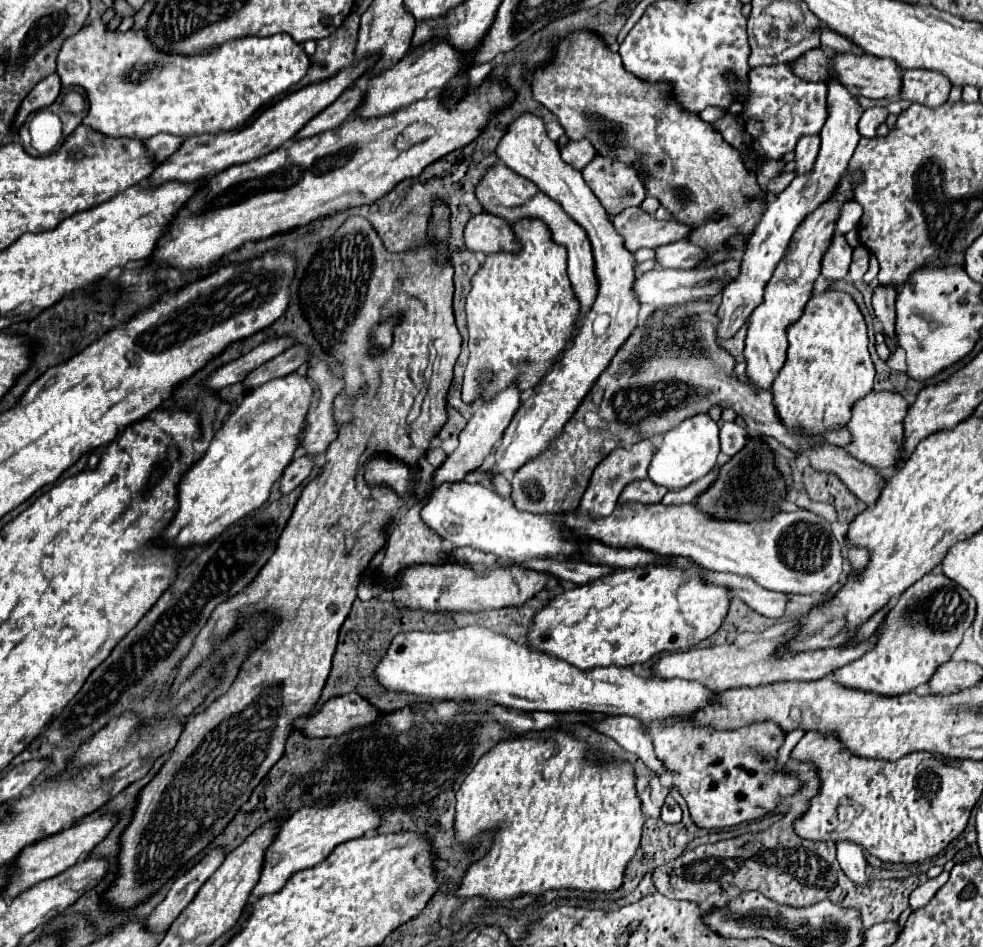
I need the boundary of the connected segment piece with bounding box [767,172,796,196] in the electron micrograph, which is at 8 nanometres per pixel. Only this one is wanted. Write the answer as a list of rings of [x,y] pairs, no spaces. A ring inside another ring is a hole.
[[[789,172],[778,178],[772,179],[768,184],[767,191],[777,196],[786,189],[795,177],[795,172]]]

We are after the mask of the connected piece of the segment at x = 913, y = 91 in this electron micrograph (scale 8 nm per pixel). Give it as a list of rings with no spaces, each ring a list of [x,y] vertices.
[[[911,69],[903,73],[901,97],[913,103],[937,107],[947,101],[949,91],[951,81],[943,73],[935,73],[931,69]]]

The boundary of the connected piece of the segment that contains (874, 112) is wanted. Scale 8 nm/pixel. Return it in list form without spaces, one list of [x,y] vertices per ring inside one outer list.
[[[873,107],[867,109],[859,121],[859,133],[863,137],[877,137],[877,127],[885,123],[889,111],[885,107]]]

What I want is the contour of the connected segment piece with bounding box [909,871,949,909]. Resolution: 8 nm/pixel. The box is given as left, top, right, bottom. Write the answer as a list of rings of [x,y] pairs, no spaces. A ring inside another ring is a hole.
[[[943,871],[939,877],[929,879],[927,883],[919,885],[919,887],[911,893],[911,897],[909,897],[909,905],[911,905],[911,909],[917,909],[917,907],[927,905],[927,903],[933,899],[933,895],[937,893],[937,889],[941,889],[941,885],[943,885],[947,879],[949,879],[949,873]]]

